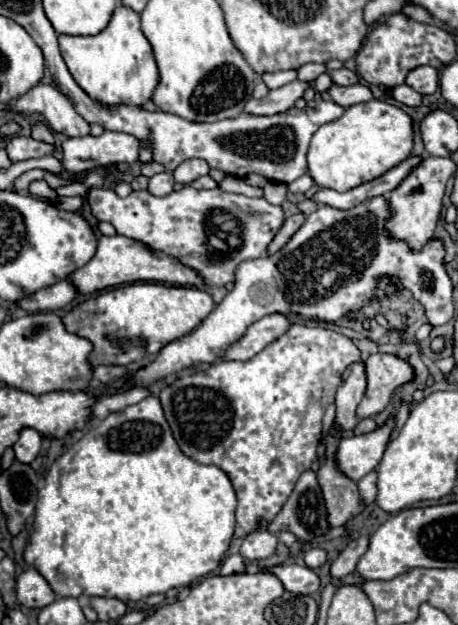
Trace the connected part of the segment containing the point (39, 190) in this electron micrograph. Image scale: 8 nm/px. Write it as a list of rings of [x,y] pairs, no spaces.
[[[38,180],[30,184],[30,192],[36,196],[42,196],[46,200],[56,200],[56,192],[46,184],[46,180]]]

